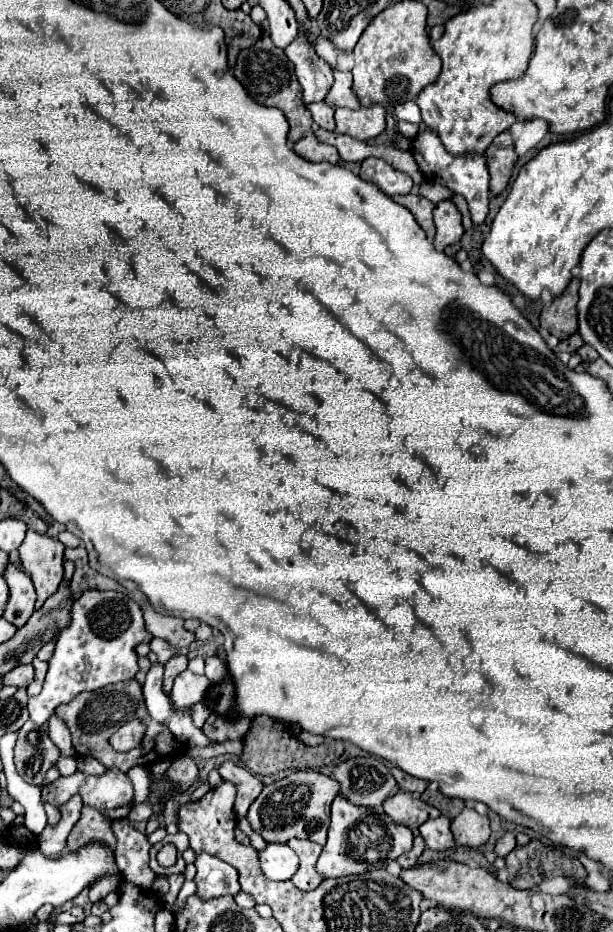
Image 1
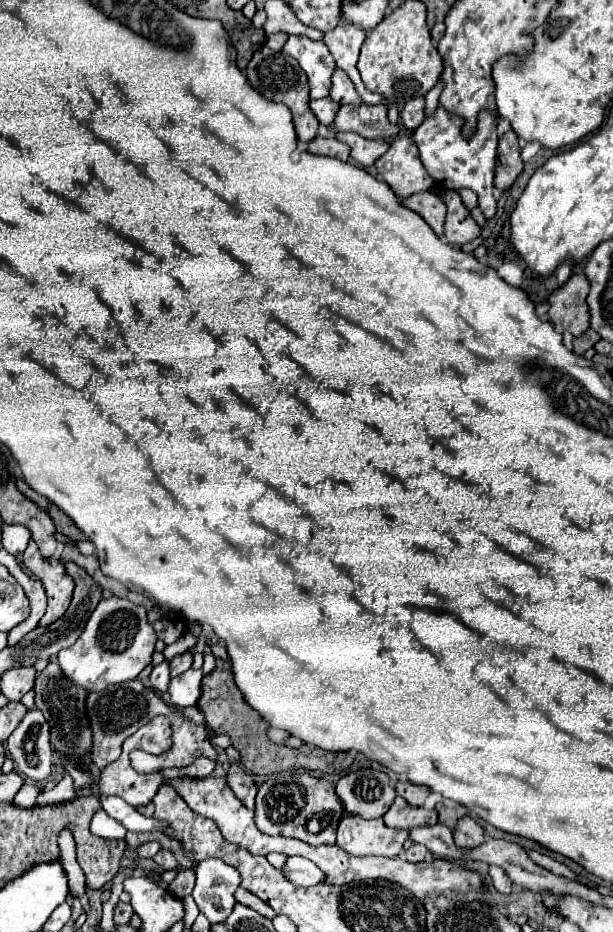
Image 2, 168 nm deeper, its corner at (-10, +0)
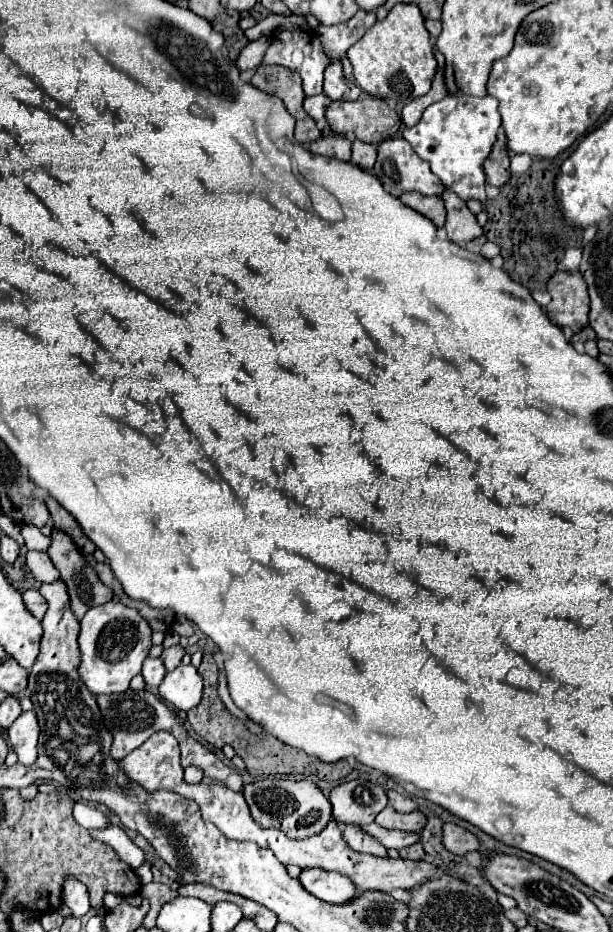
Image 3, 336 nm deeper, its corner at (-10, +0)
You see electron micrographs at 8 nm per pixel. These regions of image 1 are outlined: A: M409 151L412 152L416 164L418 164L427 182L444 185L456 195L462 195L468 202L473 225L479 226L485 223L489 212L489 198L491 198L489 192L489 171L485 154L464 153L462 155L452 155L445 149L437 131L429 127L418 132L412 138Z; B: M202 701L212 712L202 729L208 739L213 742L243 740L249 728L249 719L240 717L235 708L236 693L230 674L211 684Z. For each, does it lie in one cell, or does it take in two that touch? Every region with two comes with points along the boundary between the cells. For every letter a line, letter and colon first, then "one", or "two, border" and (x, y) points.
A: one
B: two, border (211, 714), (217, 714), (230, 721), (239, 717)

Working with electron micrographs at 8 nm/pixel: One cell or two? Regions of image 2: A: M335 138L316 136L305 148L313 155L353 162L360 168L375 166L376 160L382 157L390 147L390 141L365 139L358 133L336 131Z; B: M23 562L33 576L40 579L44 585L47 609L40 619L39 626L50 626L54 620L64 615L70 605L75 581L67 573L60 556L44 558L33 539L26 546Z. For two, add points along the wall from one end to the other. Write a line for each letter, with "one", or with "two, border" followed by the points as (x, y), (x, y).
A: two, border (335, 139), (344, 142), (349, 147), (348, 158), (350, 160)
B: one

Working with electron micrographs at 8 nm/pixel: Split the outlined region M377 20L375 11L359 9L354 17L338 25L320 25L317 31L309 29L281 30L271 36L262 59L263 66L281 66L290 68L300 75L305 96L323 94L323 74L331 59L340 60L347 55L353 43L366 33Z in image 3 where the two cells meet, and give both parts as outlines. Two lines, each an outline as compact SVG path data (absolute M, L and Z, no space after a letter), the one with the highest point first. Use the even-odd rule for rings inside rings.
M359 9L354 17L338 25L320 25L317 29L318 38L323 45L323 50L331 59L340 60L347 55L353 43L366 33L377 20L375 11Z
M281 30L271 36L262 59L263 66L281 66L290 68L300 75L303 82L305 96L314 96L323 94L323 74L329 65L331 57L326 55L323 50L318 34L315 30Z

